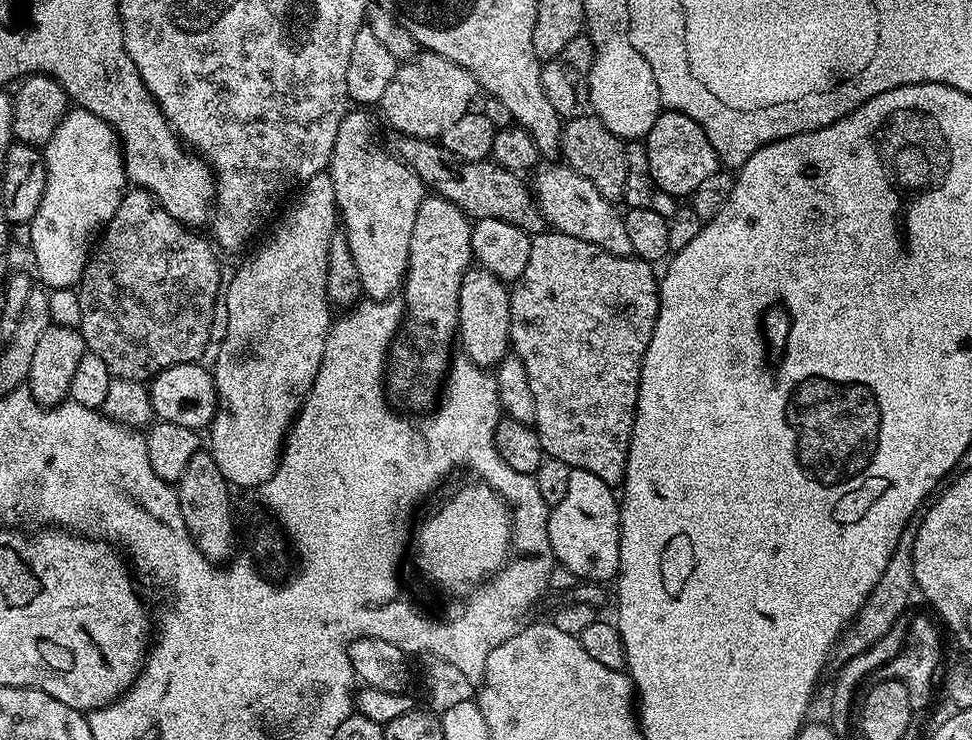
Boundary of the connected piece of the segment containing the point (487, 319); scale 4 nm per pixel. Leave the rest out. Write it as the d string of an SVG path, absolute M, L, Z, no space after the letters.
M479 266L469 267L462 278L462 290L458 290L458 344L462 347L463 355L481 366L495 366L509 355L510 352L510 302L508 301L510 288L503 280L499 280L490 270Z

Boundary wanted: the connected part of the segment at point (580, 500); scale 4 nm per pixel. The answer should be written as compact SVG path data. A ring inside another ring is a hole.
M573 468L567 474L565 496L557 504L553 503L548 513L548 533L555 563L570 570L580 582L615 581L620 571L620 500L617 493L615 496L613 485L602 482L602 478L590 474L590 470Z

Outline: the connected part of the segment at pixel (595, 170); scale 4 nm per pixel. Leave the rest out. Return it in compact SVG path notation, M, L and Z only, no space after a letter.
M594 114L573 116L563 121L560 129L560 156L563 163L586 178L600 196L610 201L623 201L626 190L625 141L615 136Z

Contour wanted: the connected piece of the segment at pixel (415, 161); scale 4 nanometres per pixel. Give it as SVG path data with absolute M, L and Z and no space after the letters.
M413 136L391 137L391 151L424 184L429 193L446 198L454 202L454 206L461 208L467 216L476 220L498 218L502 222L510 222L518 226L523 232L539 234L545 231L546 221L540 208L536 205L536 197L523 184L517 173L508 171L507 168L497 166L491 159L478 162L463 161L453 154L443 143L436 140L423 140Z

